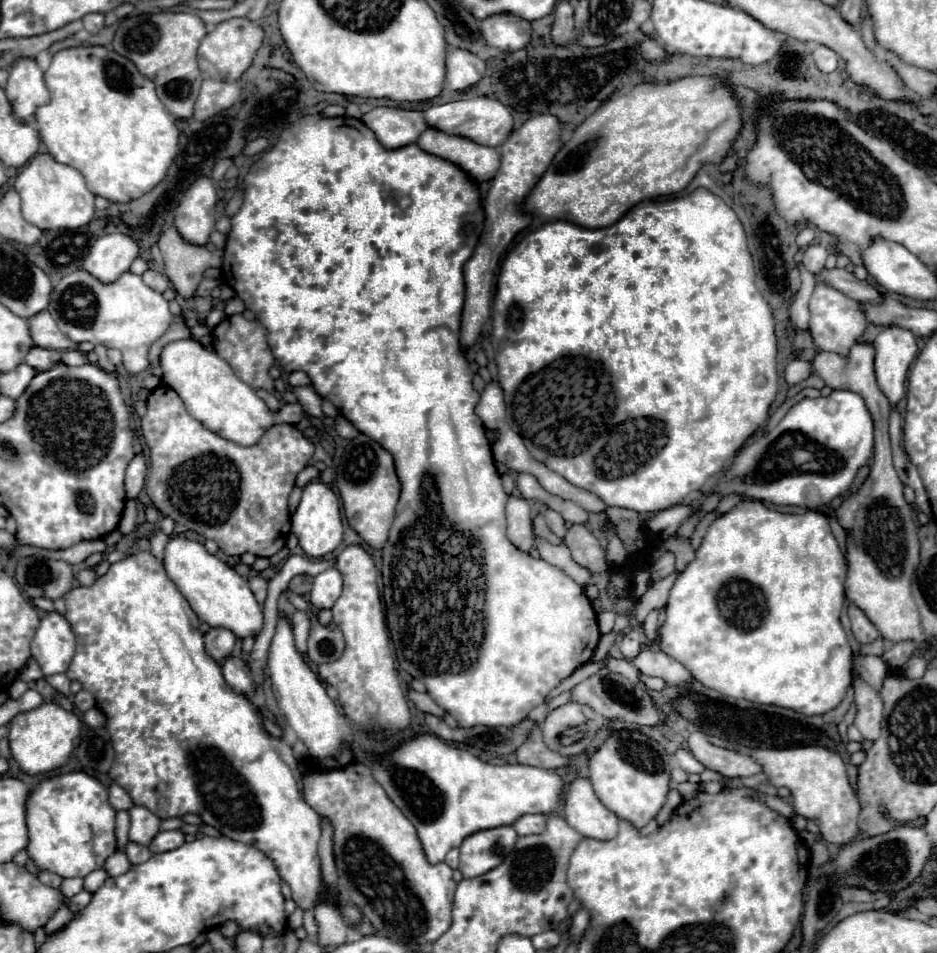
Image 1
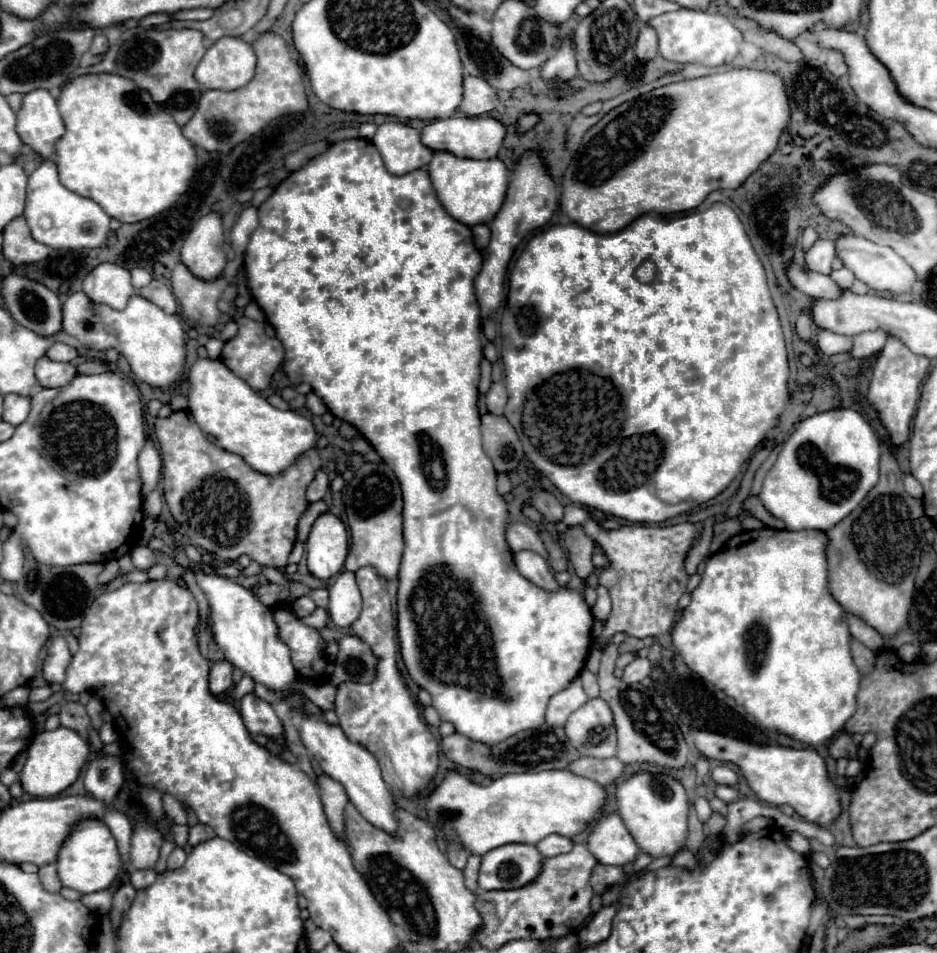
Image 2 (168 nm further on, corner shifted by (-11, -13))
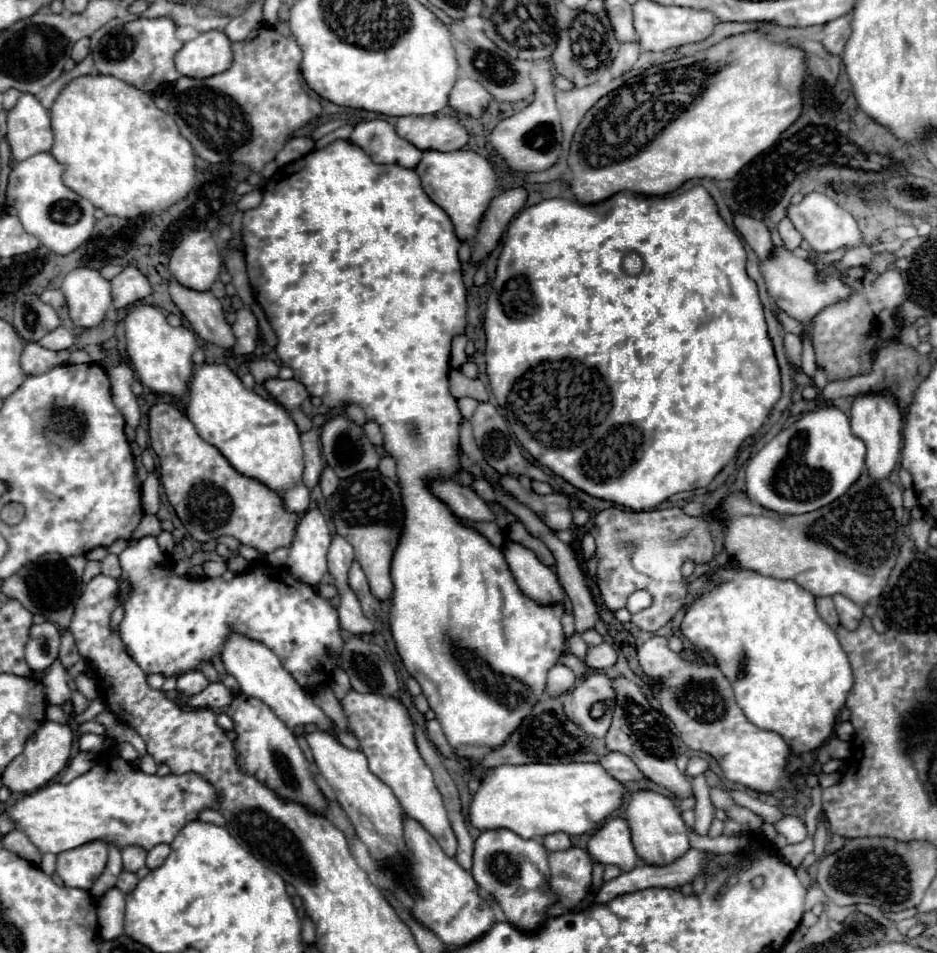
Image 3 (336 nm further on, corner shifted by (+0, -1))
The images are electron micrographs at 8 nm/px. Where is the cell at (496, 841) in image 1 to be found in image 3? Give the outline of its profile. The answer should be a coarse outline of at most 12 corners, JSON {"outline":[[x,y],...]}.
{"outline":[[483,831],[471,875],[521,933],[557,903],[549,851]]}

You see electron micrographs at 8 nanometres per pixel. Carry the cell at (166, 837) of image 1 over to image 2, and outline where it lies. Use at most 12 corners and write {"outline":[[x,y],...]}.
{"outline":[[176,847],[168,857],[168,869],[186,861],[186,851]]}

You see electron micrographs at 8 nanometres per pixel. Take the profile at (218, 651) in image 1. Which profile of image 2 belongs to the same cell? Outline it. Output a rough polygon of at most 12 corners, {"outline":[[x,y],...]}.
{"outline":[[226,659],[212,663],[210,689],[226,693],[234,685],[234,665]]}

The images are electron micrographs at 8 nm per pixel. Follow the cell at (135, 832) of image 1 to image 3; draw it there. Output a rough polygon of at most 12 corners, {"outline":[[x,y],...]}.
{"outline":[[131,845],[123,853],[123,869],[137,873],[145,865],[145,849]]}

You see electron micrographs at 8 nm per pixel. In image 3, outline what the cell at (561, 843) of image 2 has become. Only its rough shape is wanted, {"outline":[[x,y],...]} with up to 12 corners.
{"outline":[[553,833],[541,839],[547,851],[573,847],[569,835]]}

